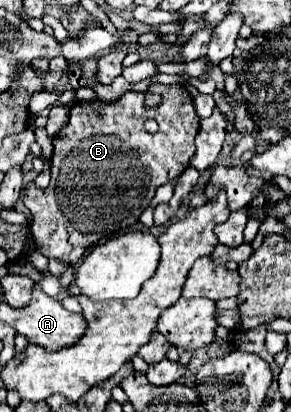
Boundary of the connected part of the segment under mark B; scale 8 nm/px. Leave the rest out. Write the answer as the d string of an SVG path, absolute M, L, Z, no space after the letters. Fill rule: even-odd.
M150 83L148 93L160 93L162 105L146 109L140 91L128 91L114 103L94 99L72 105L68 123L54 137L50 185L38 189L28 183L24 189L24 205L32 213L34 243L48 259L74 265L102 237L136 225L156 189L176 179L190 165L196 149L194 137L200 129L190 93L182 83ZM146 119L154 119L160 129L148 133L144 129Z

